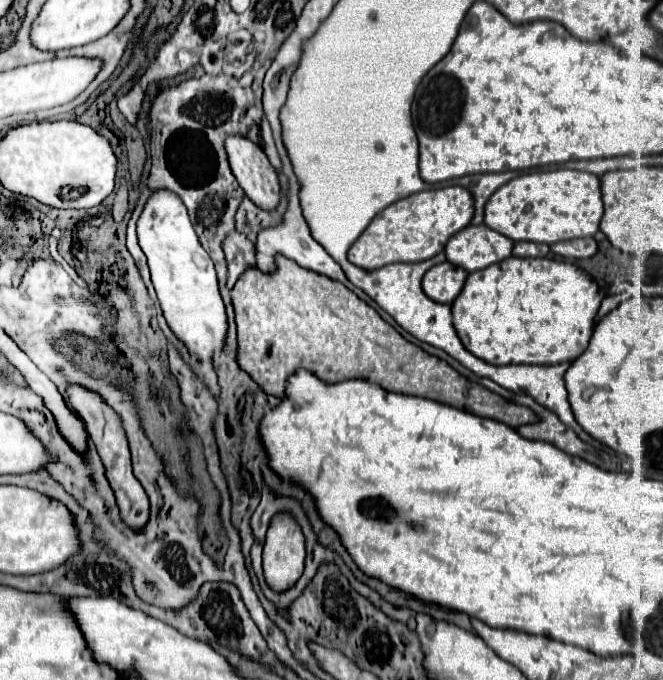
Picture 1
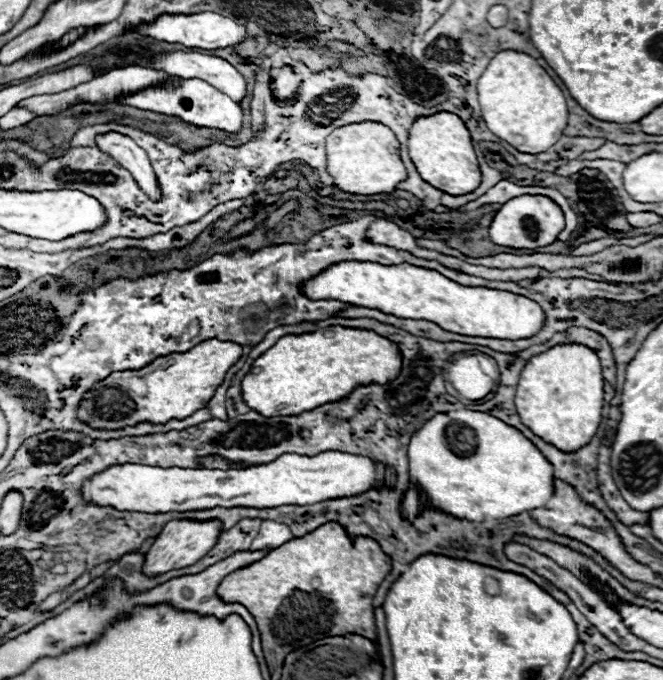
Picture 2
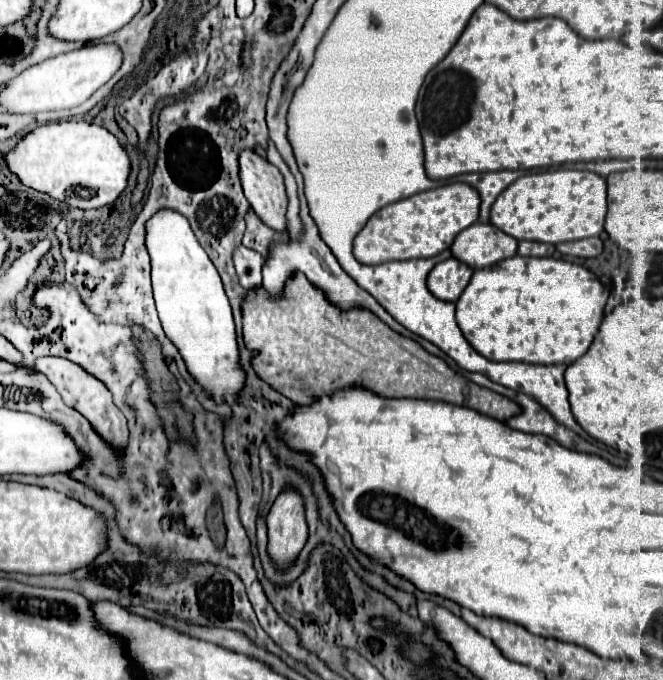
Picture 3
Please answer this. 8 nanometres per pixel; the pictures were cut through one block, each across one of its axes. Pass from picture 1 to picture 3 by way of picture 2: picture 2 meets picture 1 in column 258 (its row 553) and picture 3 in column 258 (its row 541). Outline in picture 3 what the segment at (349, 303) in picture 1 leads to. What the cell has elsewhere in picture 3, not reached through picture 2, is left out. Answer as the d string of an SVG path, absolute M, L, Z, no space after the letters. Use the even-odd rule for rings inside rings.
M296 274L288 280L282 300L274 302L268 298L264 288L250 290L252 300L244 304L244 340L250 350L258 350L252 360L254 370L264 378L274 390L298 402L302 406L314 404L320 400L320 394L332 396L344 388L364 388L382 398L424 398L424 400L442 400L462 406L466 402L464 390L468 380L456 374L442 358L428 354L418 342L394 332L390 326L380 322L368 310L348 310L342 312L332 306L326 296L312 286L304 274Z

